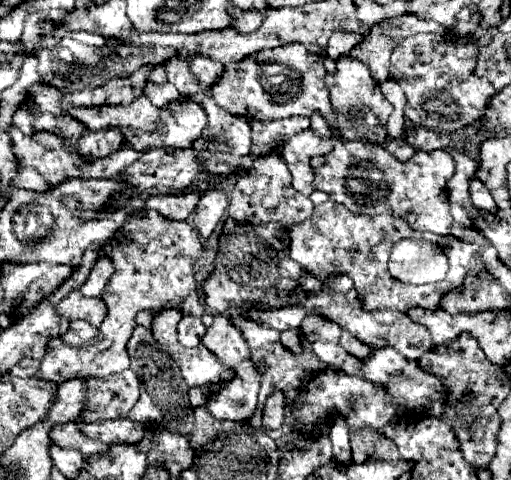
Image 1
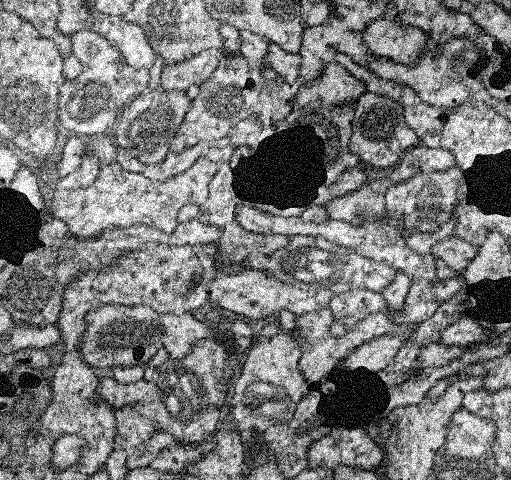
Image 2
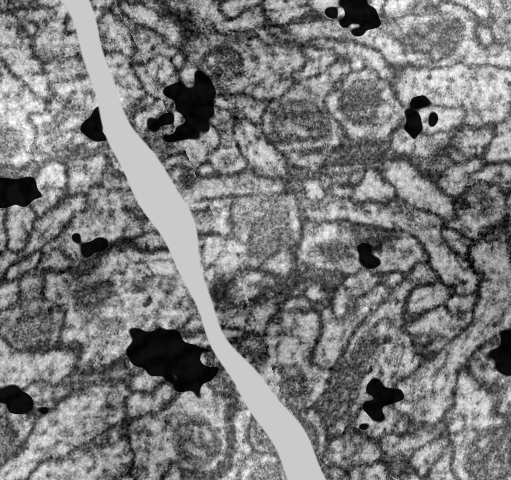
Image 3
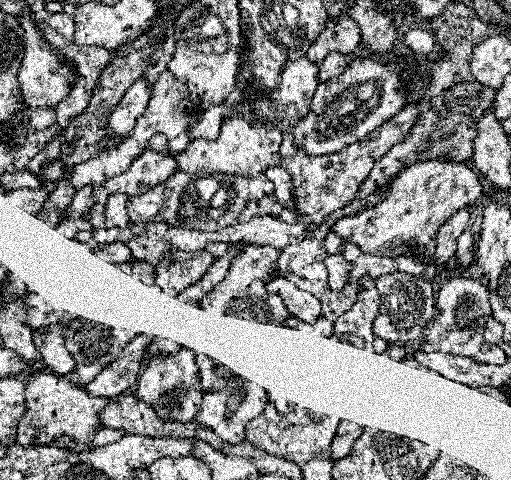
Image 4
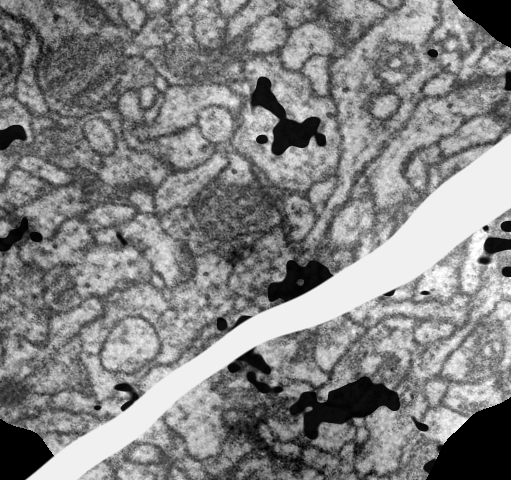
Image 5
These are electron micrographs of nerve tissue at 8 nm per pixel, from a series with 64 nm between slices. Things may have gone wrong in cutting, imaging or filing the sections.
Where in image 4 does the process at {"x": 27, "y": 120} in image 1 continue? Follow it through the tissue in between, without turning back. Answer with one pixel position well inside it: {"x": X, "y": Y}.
{"x": 56, "y": 407}

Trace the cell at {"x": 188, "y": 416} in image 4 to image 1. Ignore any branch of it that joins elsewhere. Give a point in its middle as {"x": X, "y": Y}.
{"x": 147, "y": 128}

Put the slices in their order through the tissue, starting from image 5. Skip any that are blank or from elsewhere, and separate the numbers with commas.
5, 1, 3, 2, 4

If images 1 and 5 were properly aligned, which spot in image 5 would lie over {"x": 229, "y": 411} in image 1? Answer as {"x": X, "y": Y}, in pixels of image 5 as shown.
{"x": 127, "y": 100}

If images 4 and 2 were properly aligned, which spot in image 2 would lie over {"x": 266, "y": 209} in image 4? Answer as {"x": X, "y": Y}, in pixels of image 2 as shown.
{"x": 250, "y": 241}

